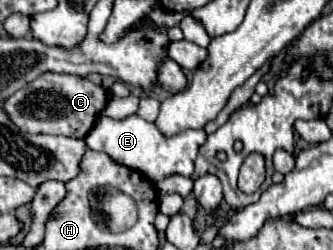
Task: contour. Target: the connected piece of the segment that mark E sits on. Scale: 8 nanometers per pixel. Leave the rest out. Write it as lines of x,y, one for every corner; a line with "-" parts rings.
131,114
123,120
99,116
97,124
93,124
93,132
89,132
89,136
85,136
87,148
105,152
115,162
119,162
131,170
143,172
145,176
149,176
155,182
165,180
167,176
173,176
173,174
191,176
193,174
193,162
197,158
197,150
205,140
207,140
205,130
185,130
181,134
167,138
157,130
155,124
143,120
137,114

